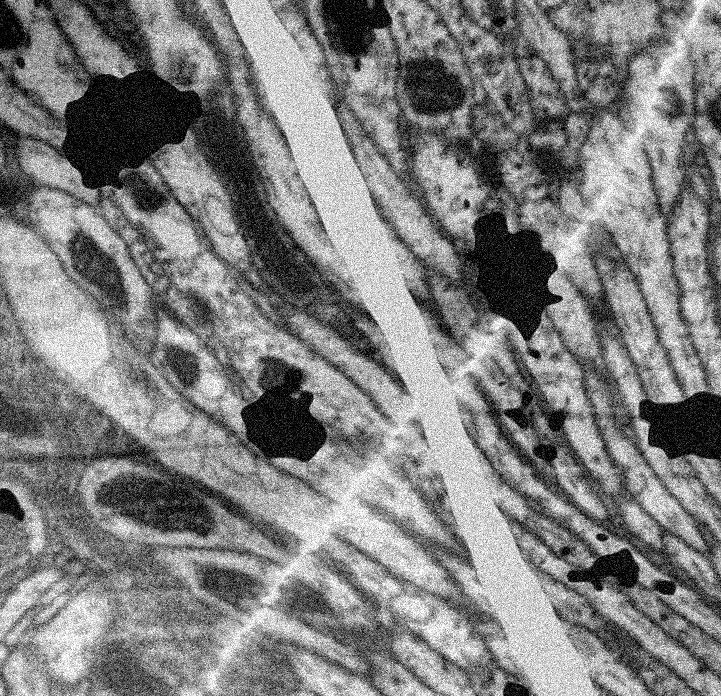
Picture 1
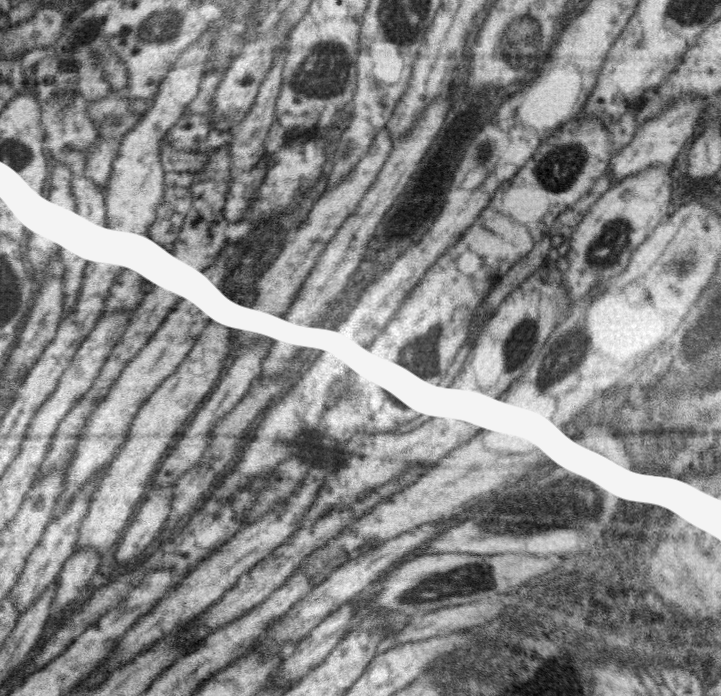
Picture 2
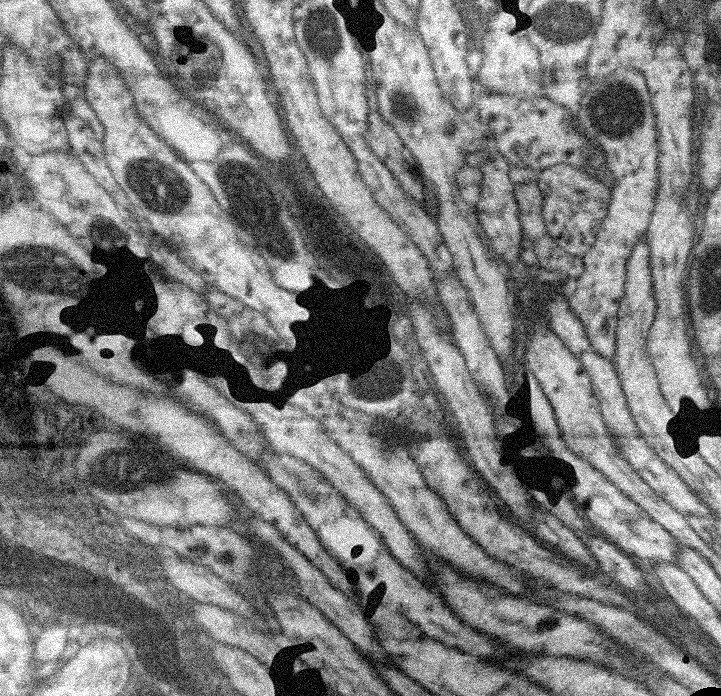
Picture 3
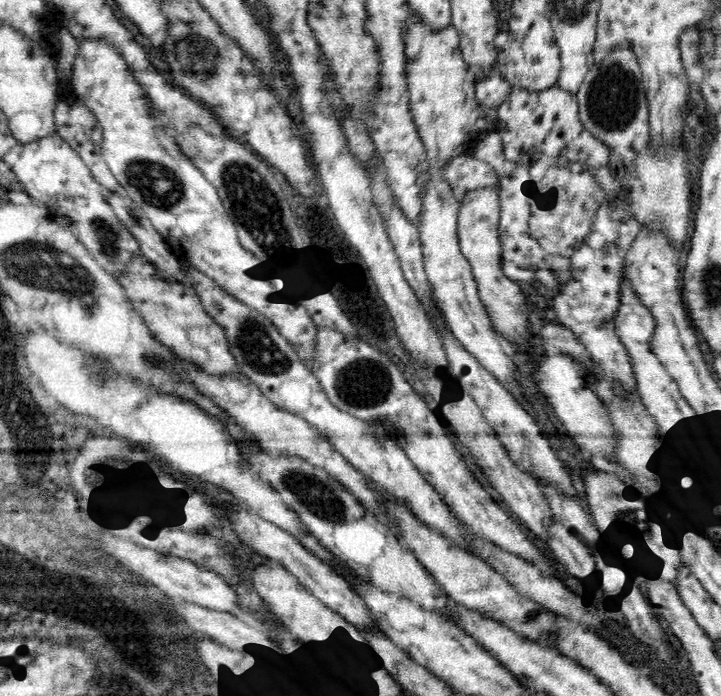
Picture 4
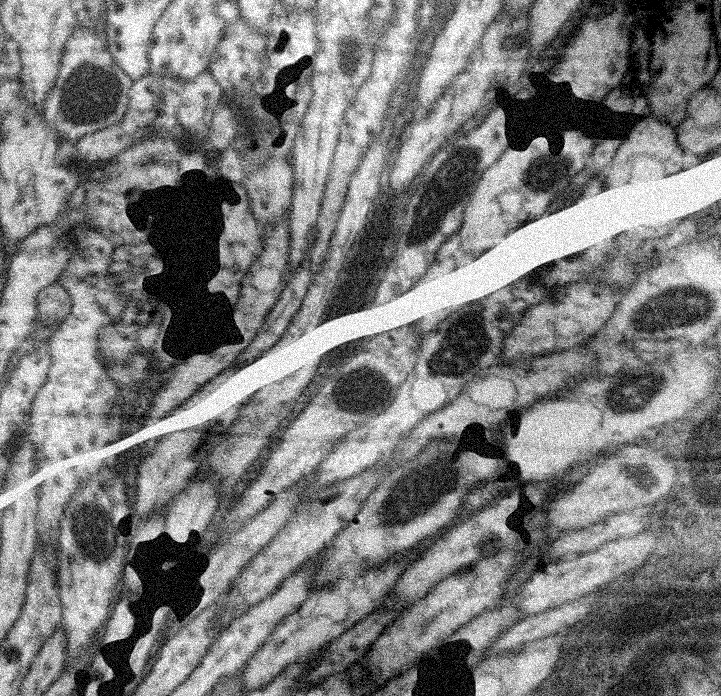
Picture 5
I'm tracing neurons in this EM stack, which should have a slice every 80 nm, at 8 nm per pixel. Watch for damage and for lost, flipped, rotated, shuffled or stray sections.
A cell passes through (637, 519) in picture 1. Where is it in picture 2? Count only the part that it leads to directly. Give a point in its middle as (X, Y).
(72, 576)

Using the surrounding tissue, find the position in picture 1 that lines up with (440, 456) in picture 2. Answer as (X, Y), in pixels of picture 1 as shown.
(238, 435)

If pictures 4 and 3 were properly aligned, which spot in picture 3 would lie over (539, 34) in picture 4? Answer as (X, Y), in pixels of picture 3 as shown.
(520, 51)

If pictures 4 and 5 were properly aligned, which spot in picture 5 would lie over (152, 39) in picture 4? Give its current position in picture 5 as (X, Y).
(553, 24)

